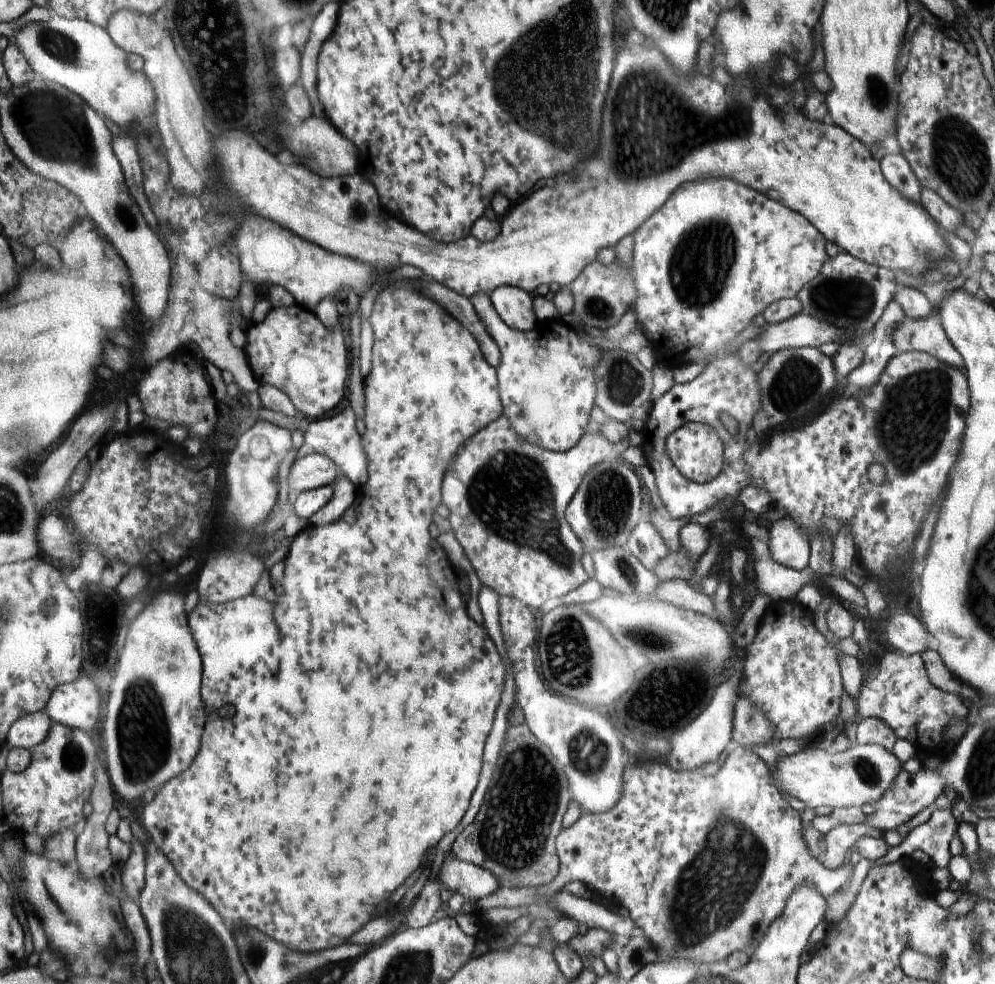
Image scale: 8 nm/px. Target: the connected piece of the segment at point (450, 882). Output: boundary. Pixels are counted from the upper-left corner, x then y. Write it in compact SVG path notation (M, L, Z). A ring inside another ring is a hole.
M455 855L444 859L440 866L439 878L443 887L476 901L494 894L500 888L499 882L489 870L471 862L458 860Z

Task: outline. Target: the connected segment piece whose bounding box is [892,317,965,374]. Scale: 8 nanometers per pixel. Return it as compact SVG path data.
M935 317L922 318L922 320L904 318L904 322L892 332L892 340L898 353L922 351L958 368L962 374L965 374L960 353L952 346Z

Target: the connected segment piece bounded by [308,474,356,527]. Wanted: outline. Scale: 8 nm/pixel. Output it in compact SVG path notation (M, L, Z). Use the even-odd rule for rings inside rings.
M339 474L331 485L332 498L308 518L308 526L324 526L336 522L356 500L356 487L346 476Z

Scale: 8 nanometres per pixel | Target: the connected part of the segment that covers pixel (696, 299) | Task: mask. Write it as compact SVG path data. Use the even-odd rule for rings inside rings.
M726 178L686 182L678 194L669 197L664 208L633 234L639 293L638 326L648 332L654 354L662 356L661 361L666 365L694 364L716 355L772 302L796 297L829 260L825 236L805 215L752 188L748 188L748 198L744 200L742 194L746 194L746 188L748 186Z

